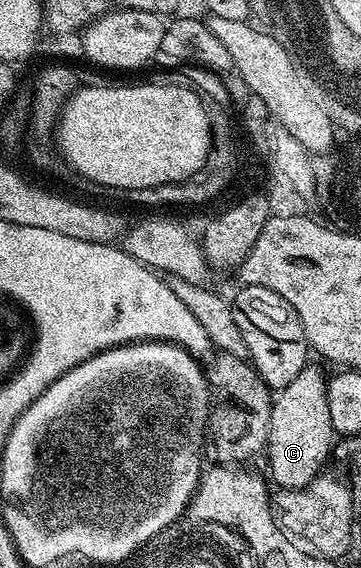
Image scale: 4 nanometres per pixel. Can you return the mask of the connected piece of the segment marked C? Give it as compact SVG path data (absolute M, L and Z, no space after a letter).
M307 365L282 391L276 392L267 418L267 441L264 446L269 450L268 478L277 482L278 488L294 491L305 487L317 475L322 474L325 462L330 461L334 450L335 436L331 425L331 413L327 406L327 375L314 365Z

